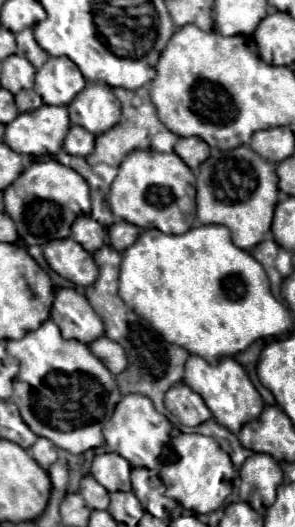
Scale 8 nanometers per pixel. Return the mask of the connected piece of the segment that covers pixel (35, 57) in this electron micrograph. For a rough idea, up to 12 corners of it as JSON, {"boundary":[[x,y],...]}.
{"boundary":[[32,28],[16,34],[18,54],[40,68],[50,56],[34,40]]}

